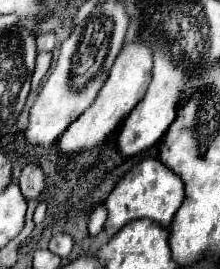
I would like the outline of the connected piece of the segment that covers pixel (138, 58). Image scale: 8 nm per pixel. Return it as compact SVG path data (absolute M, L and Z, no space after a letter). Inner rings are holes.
M134 39L132 43L124 43L124 47L120 49L110 75L104 83L104 87L100 89L96 101L88 107L86 113L82 113L82 117L78 121L74 121L74 125L70 125L70 129L66 129L66 133L60 137L60 151L64 153L78 153L82 149L92 149L98 143L106 141L122 123L122 119L134 109L134 105L144 97L148 85L150 85L150 69L152 69L152 47L144 45L144 41Z

